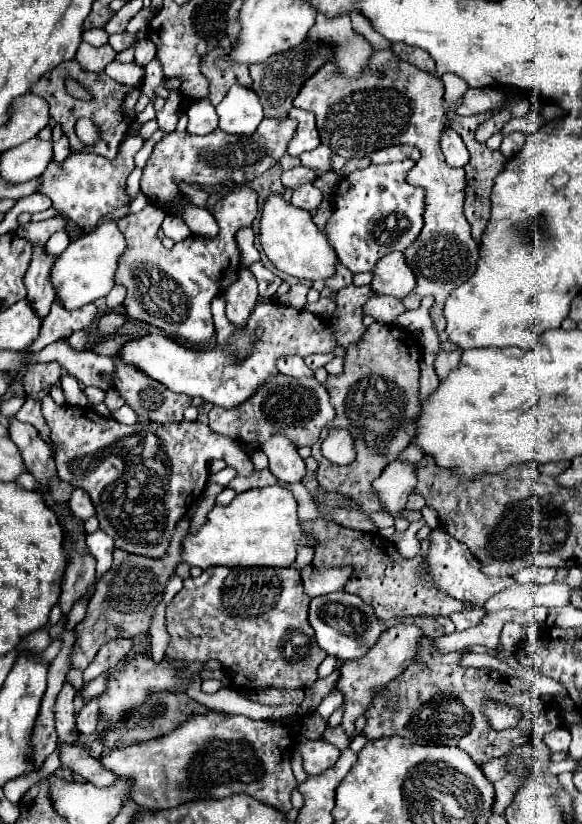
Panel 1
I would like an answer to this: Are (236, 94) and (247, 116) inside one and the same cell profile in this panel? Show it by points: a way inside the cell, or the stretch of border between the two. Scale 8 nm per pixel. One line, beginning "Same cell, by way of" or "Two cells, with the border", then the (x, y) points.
Same cell, by way of (244, 122)

